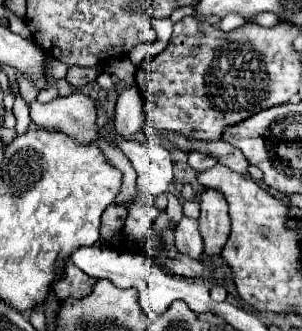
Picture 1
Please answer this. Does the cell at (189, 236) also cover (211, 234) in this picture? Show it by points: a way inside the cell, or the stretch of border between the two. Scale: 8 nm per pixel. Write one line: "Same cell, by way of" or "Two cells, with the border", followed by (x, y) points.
Two cells, with the border (198, 221), (199, 231), (203, 242), (202, 257), (200, 258), (200, 261)

